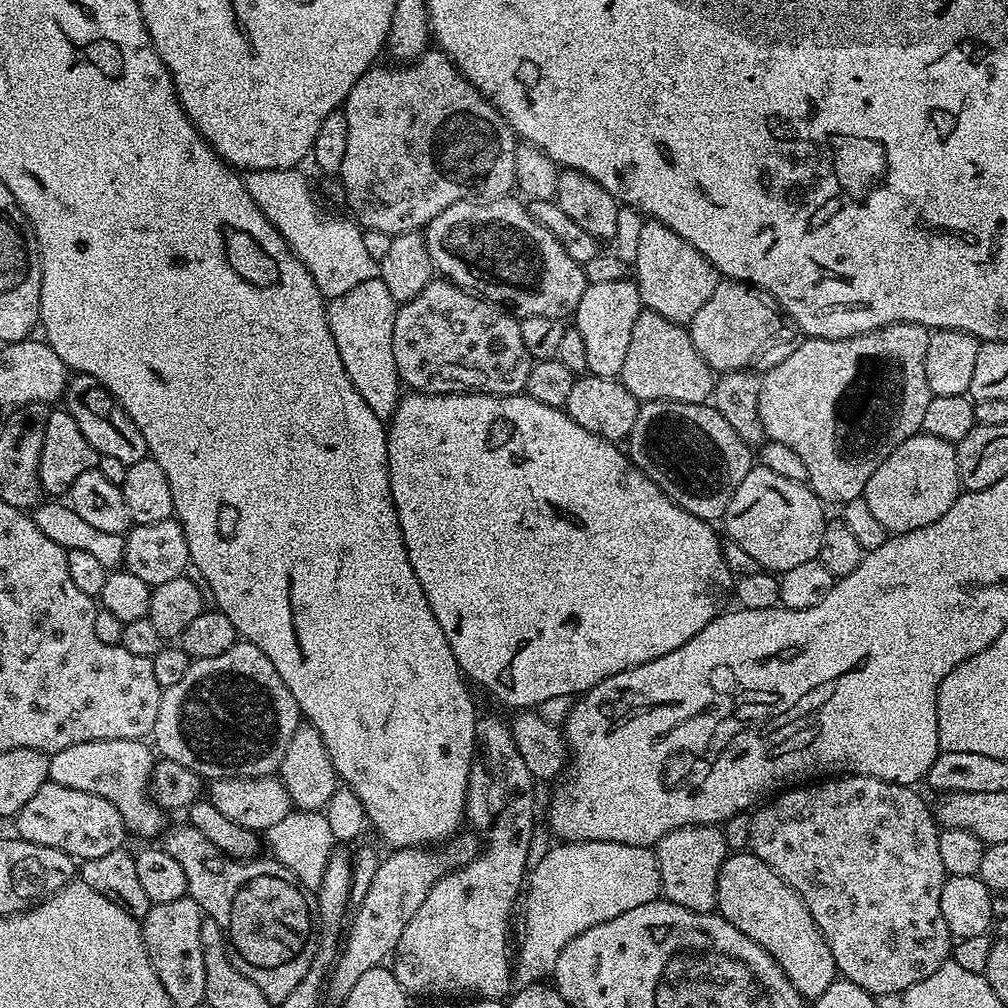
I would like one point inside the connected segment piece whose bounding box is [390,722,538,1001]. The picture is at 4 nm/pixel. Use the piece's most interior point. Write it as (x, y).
(457, 942)

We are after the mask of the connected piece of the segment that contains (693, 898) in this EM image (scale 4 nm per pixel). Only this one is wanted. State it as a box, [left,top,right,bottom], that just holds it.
[654,824,730,912]

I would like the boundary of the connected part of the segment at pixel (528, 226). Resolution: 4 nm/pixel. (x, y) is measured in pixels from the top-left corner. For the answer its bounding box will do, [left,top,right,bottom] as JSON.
[423,194,589,320]

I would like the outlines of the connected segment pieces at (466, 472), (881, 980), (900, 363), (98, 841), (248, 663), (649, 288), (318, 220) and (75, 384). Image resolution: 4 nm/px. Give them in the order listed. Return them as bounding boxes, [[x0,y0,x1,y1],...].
[[387,391,734,710],[748,774,954,998],[758,324,933,506],[14,782,126,862],[151,642,301,782],[634,219,722,326],[246,167,380,299],[62,375,149,465]]

